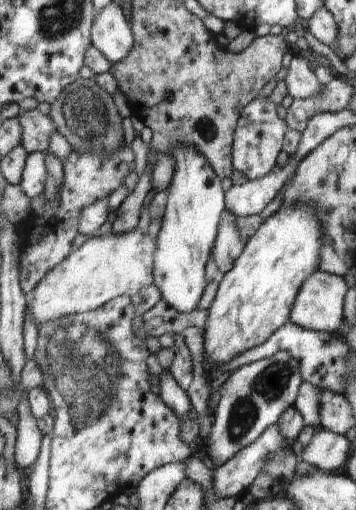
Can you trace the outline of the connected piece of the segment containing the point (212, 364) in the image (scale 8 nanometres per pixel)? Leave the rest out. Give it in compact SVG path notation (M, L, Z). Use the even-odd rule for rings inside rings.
M299 204L295 208L283 206L262 222L258 231L246 242L233 268L221 278L214 302L207 310L209 316L202 331L203 356L207 370L211 374L211 381L224 372L223 364L263 344L277 329L287 324L301 284L313 272L320 270L321 246L323 246L323 228L311 204Z

